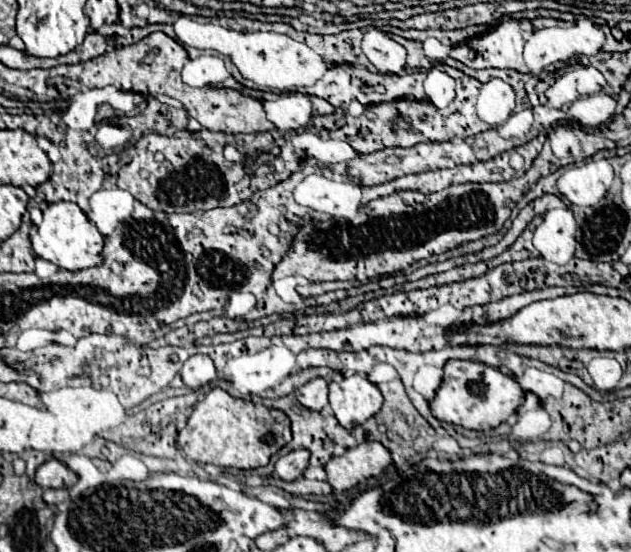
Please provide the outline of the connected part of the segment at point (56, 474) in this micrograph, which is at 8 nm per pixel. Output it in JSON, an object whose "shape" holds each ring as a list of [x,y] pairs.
{"shape":[[[50,458],[36,470],[34,482],[42,488],[72,488],[78,482],[78,476],[64,462]]]}

